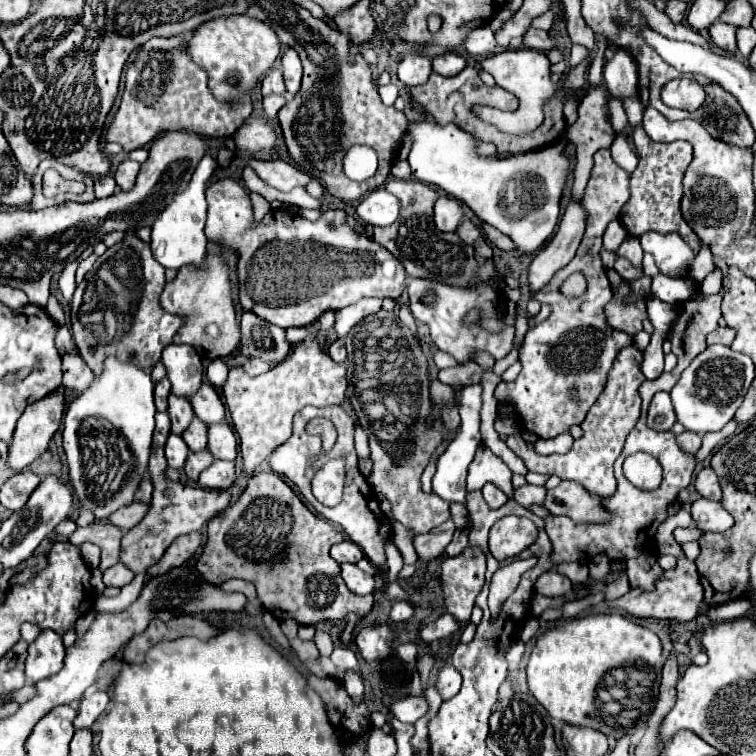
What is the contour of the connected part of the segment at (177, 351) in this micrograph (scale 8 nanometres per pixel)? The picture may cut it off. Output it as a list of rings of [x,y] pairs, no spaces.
[[[169,344],[163,350],[161,362],[167,368],[171,380],[171,392],[183,398],[191,398],[203,382],[203,364],[193,346]]]

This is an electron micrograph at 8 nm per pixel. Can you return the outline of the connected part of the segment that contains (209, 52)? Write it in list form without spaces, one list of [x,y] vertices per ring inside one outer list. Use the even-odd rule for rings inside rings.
[[[227,16],[205,22],[199,26],[189,40],[189,50],[195,64],[209,74],[209,88],[215,98],[229,102],[243,92],[251,92],[257,80],[275,64],[281,42],[275,30],[249,16]]]

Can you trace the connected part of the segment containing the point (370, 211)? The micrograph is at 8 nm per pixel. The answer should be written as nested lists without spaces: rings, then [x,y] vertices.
[[[377,188],[357,206],[355,212],[359,220],[369,226],[391,226],[397,222],[399,210],[399,198],[389,194],[385,188]]]

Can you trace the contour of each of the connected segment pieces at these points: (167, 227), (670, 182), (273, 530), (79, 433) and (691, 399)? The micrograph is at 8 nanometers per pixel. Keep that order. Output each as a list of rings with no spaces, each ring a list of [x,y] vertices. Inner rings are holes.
[[[207,154],[197,170],[193,172],[191,182],[187,184],[187,188],[179,194],[175,194],[175,198],[159,212],[159,218],[153,222],[153,232],[151,232],[151,250],[153,250],[153,258],[163,266],[163,268],[173,268],[179,270],[181,266],[187,264],[197,264],[203,266],[203,258],[207,254],[207,236],[203,232],[205,226],[205,216],[207,216],[207,200],[205,200],[205,190],[207,190],[207,182],[211,178],[211,174],[217,170],[217,160]]]
[[[641,128],[633,130],[633,142],[639,156],[639,166],[631,174],[631,198],[621,210],[621,222],[631,236],[641,236],[649,230],[655,232],[679,232],[681,238],[693,248],[699,250],[701,242],[697,234],[687,226],[681,216],[681,198],[683,198],[683,174],[693,158],[693,148],[689,142],[671,142],[657,144]]]
[[[257,472],[235,502],[211,518],[209,540],[197,568],[207,582],[215,584],[229,578],[253,582],[263,608],[281,622],[293,618],[297,624],[313,626],[323,620],[343,620],[349,614],[367,616],[371,594],[353,594],[343,578],[337,578],[341,568],[329,556],[329,548],[341,540],[343,532],[313,514],[283,478],[275,472]],[[269,554],[287,554],[287,560],[269,568]]]
[[[107,358],[103,374],[69,404],[63,418],[69,476],[79,502],[93,510],[97,520],[133,500],[133,492],[147,472],[155,412],[149,372],[119,358]]]
[[[709,346],[685,368],[685,372],[681,374],[681,380],[671,390],[671,400],[675,406],[677,420],[687,430],[697,434],[721,430],[733,418],[735,410],[741,406],[743,396],[747,394],[755,378],[753,372],[755,372],[755,366],[751,358],[731,352],[731,348],[727,346]]]

